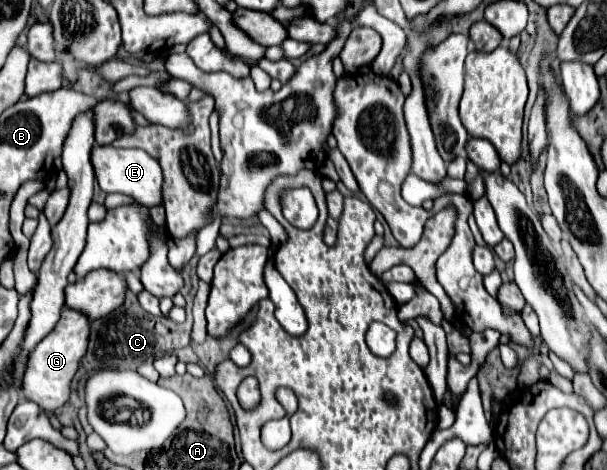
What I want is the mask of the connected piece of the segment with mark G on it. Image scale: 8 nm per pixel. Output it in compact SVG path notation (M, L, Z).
M69 307L61 313L61 321L29 355L29 367L23 375L23 395L39 403L45 411L55 411L63 407L71 397L71 383L79 369L79 363L87 351L87 339L91 335L91 319L81 311L71 311Z

